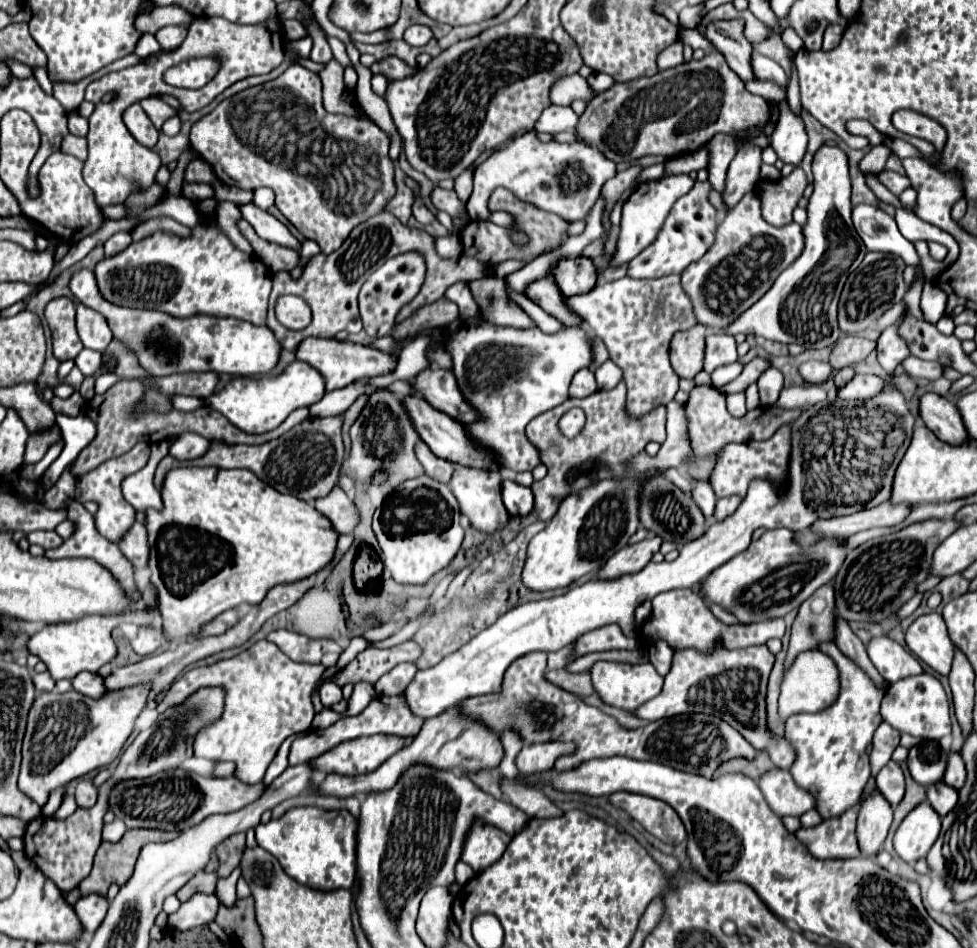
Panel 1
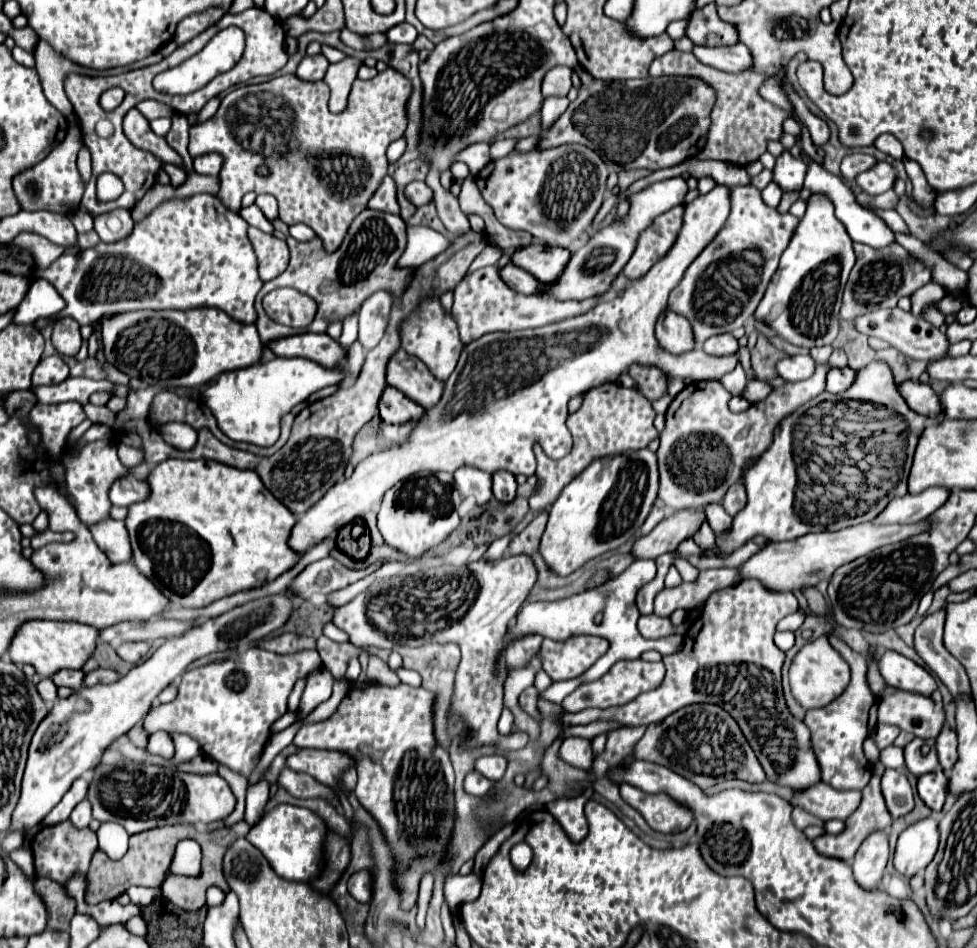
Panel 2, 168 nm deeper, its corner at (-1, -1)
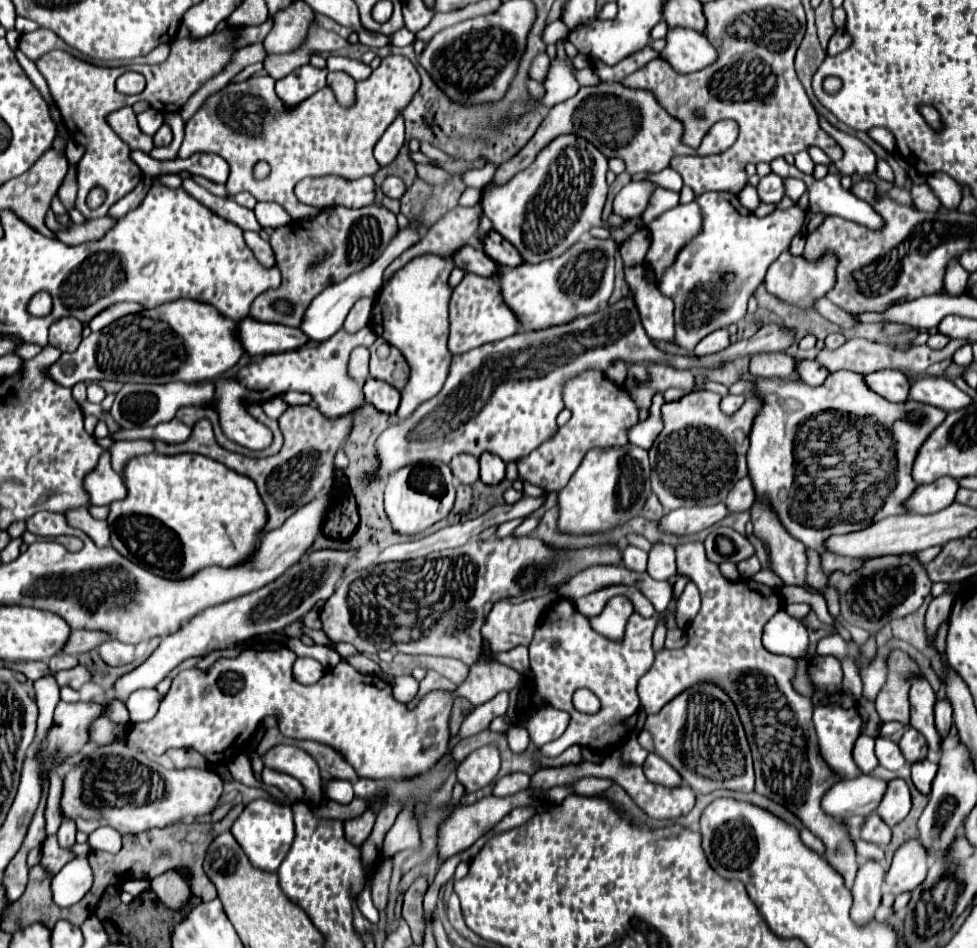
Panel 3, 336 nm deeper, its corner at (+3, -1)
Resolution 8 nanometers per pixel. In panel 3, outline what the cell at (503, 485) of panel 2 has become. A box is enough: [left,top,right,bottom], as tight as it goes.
[480,455,506,485]

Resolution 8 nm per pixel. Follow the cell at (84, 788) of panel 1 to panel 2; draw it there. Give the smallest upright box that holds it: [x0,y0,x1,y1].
[70,799,92,829]

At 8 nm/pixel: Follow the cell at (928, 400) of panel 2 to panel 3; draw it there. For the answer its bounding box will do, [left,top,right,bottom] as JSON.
[866,371,910,403]

